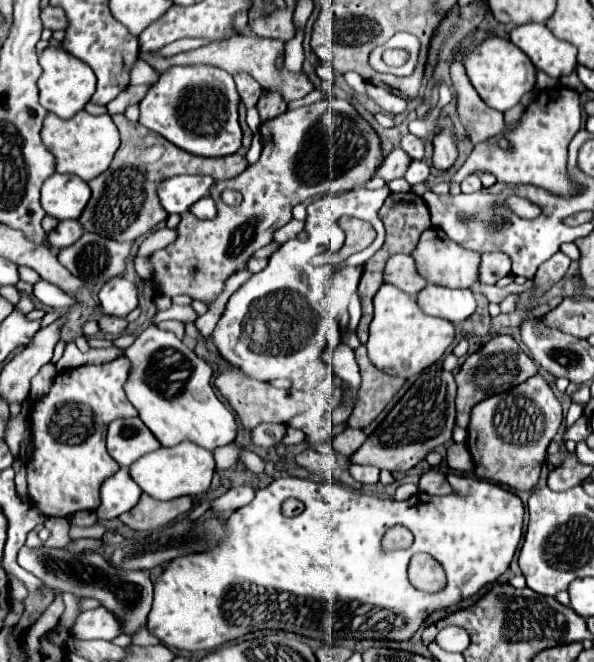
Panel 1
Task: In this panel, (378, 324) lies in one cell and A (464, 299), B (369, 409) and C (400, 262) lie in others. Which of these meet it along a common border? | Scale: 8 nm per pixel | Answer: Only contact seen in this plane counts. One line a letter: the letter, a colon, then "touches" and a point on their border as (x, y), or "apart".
A: touches (433, 315)
B: touches (380, 369)
C: touches (400, 289)

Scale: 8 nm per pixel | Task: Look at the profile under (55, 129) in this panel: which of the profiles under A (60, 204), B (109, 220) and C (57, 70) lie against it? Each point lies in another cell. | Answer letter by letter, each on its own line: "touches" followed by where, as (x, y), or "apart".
A: touches (74, 174)
B: touches (115, 152)
C: touches (65, 118)

